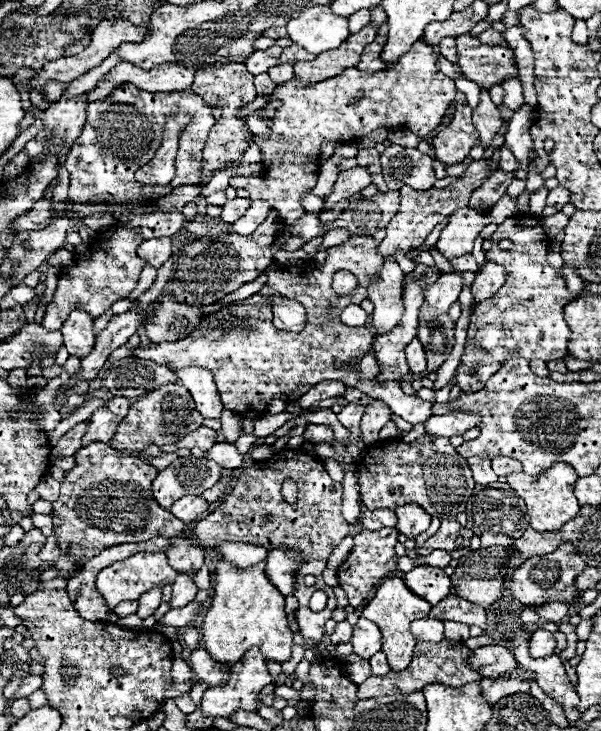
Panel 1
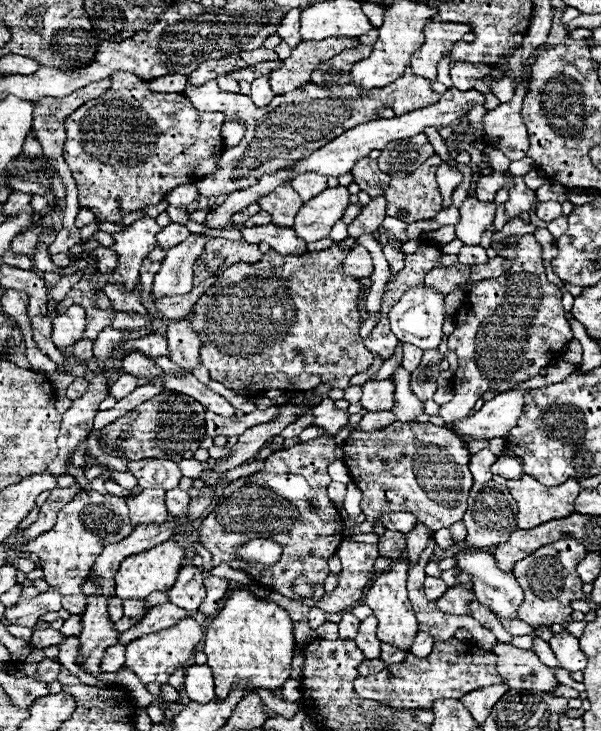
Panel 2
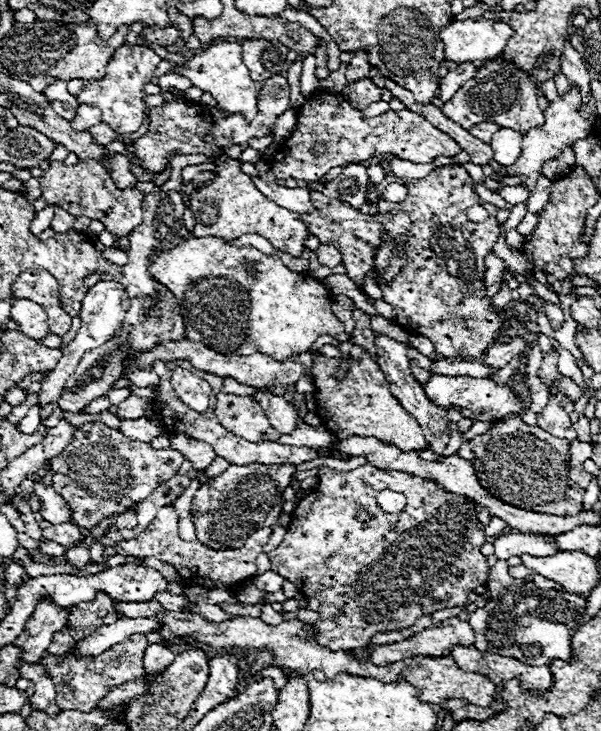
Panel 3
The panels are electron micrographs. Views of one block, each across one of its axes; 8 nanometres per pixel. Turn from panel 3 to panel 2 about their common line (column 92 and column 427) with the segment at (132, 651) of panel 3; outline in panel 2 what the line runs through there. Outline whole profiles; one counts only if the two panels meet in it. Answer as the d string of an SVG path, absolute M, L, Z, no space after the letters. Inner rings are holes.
M450 638L446 642L436 642L432 654L426 658L416 658L414 654L408 654L404 662L392 664L378 674L366 678L358 676L354 680L354 690L368 700L378 700L392 708L430 710L432 702L438 698L462 698L476 688L492 684L502 684L496 672L496 656L470 642Z

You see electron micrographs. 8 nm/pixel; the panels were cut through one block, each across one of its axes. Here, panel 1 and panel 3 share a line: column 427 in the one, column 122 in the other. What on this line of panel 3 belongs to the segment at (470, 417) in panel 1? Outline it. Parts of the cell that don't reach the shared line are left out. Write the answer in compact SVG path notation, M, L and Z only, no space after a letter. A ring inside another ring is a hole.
M142 416L140 420L124 420L124 424L120 424L120 432L124 432L130 440L144 440L150 444L154 438L166 434L166 428L160 422L152 422Z

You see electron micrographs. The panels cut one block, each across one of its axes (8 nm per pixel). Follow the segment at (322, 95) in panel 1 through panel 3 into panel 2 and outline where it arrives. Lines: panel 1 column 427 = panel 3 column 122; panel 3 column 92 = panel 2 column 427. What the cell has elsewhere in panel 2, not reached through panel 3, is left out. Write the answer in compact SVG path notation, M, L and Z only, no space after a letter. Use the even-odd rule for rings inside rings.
M410 66L404 70L404 76L400 76L396 82L384 88L370 88L366 90L366 94L362 94L360 88L354 86L352 82L342 86L306 84L298 88L296 92L276 96L272 104L264 108L254 106L250 96L220 90L216 80L210 80L200 88L186 86L184 94L200 112L222 112L226 120L236 118L236 120L242 120L246 126L246 134L240 140L240 144L224 150L224 162L220 164L216 174L210 174L196 184L200 196L206 196L206 198L252 188L260 180L260 176L288 168L294 162L308 158L312 152L320 150L324 144L338 138L346 130L370 122L378 106L388 104L400 116L404 112L412 112L416 108L436 104L440 100L440 94L432 90L432 84L416 76Z

